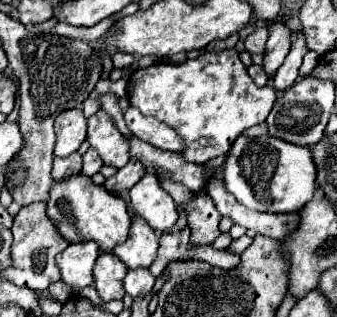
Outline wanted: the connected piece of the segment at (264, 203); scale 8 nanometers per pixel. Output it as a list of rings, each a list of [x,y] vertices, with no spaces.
[[[239,136],[223,164],[223,182],[225,190],[237,198],[239,204],[247,206],[249,210],[257,212],[273,212],[273,214],[289,214],[289,212],[299,212],[313,196],[315,196],[315,164],[311,160],[311,152],[305,146],[297,144],[287,144],[275,136],[259,136],[259,138],[249,138],[249,136]]]

